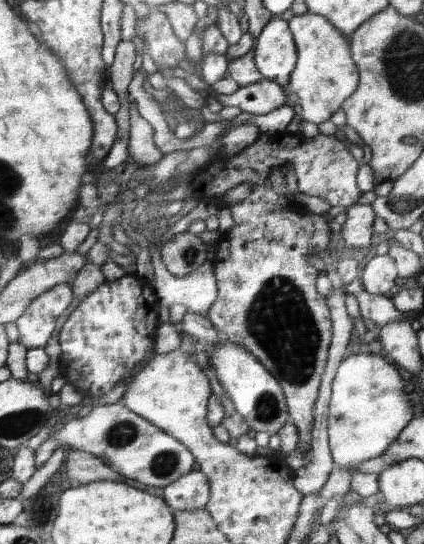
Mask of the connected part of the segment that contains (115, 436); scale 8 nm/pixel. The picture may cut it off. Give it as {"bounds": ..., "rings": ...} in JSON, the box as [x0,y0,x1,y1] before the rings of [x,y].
{"bounds":[34,401,195,489],"rings":[[[123,401],[88,410],[88,415],[72,419],[65,425],[58,425],[53,436],[44,437],[41,446],[35,450],[34,460],[37,468],[43,467],[60,443],[67,443],[76,450],[92,453],[120,475],[136,479],[153,488],[164,489],[192,471],[195,455],[188,446],[173,437],[173,434],[137,415]]]}

